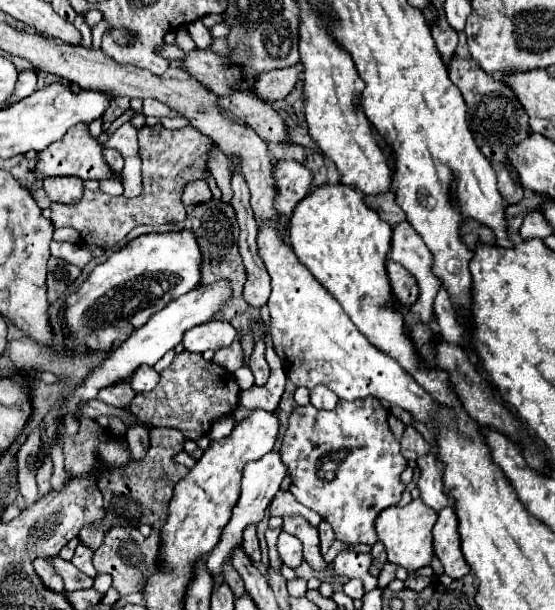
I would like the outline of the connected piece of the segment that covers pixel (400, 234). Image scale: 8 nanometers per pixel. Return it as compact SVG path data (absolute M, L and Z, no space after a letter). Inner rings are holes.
M408 221L400 223L394 229L394 245L392 245L392 253L390 257L404 265L408 269L408 273L412 273L412 277L416 277L420 295L416 299L416 303L410 307L412 313L416 313L420 317L422 323L430 325L432 321L432 301L442 285L440 277L436 277L432 273L432 253L426 249L422 237L408 225Z

